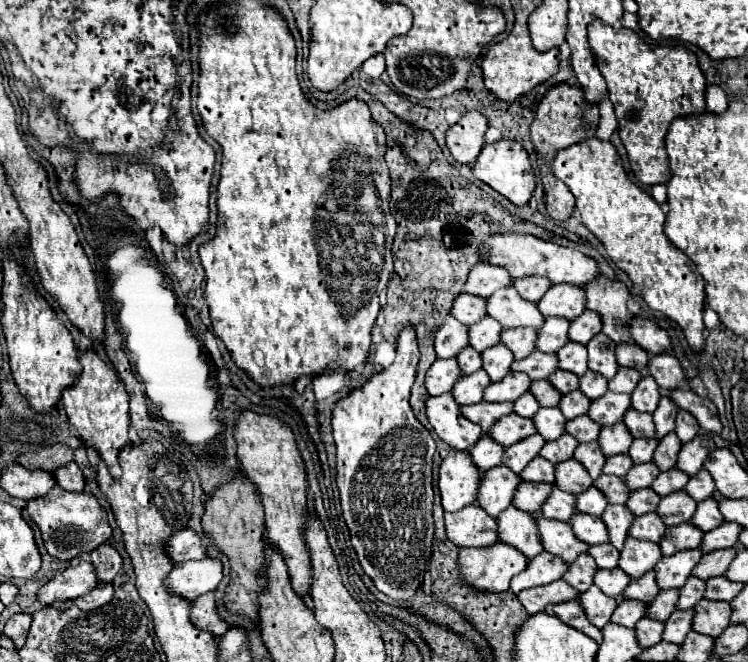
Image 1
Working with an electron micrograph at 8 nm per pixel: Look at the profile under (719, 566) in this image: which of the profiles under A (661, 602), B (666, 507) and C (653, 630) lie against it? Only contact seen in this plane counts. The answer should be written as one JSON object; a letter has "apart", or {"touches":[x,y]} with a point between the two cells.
{"A":"apart","B":"apart","C":"apart"}

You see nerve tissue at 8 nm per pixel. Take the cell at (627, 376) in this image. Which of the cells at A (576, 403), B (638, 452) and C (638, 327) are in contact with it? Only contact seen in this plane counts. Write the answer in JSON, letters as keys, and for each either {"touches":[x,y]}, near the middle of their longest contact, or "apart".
{"A":"apart","B":"apart","C":"apart"}

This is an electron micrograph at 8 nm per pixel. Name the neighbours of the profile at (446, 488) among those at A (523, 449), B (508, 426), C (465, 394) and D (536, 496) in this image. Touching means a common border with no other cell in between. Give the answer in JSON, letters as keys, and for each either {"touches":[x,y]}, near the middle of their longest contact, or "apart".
{"A":"apart","B":"apart","C":"apart","D":"apart"}

